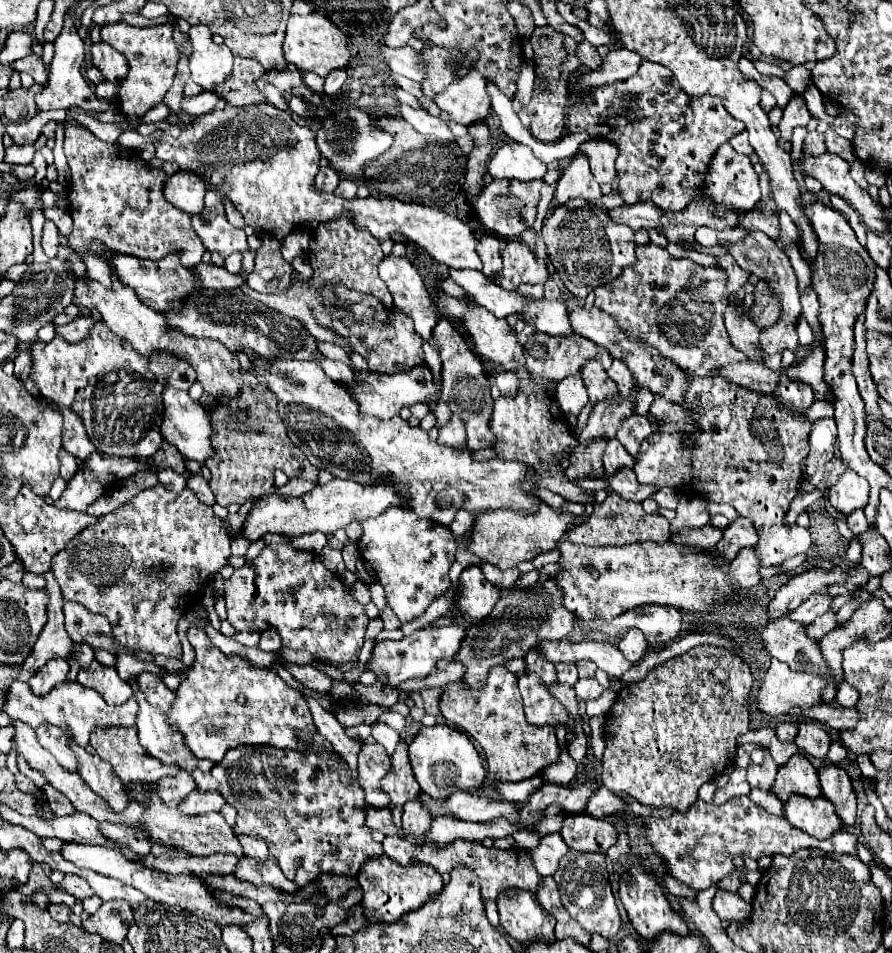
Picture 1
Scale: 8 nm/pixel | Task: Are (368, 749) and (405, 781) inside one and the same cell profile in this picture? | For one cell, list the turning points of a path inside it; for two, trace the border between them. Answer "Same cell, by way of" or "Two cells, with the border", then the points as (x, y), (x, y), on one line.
Two cells, with the border (388, 809), (390, 796), (381, 788), (381, 780), (390, 772), (392, 767), (391, 757)

